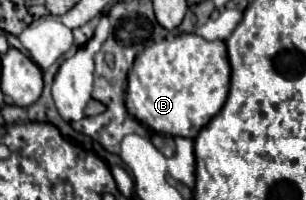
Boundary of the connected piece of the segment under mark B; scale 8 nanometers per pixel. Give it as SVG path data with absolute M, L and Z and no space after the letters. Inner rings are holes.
M195 33L163 39L143 49L129 71L127 111L157 133L195 139L223 107L229 93L231 65L225 41L207 41Z

